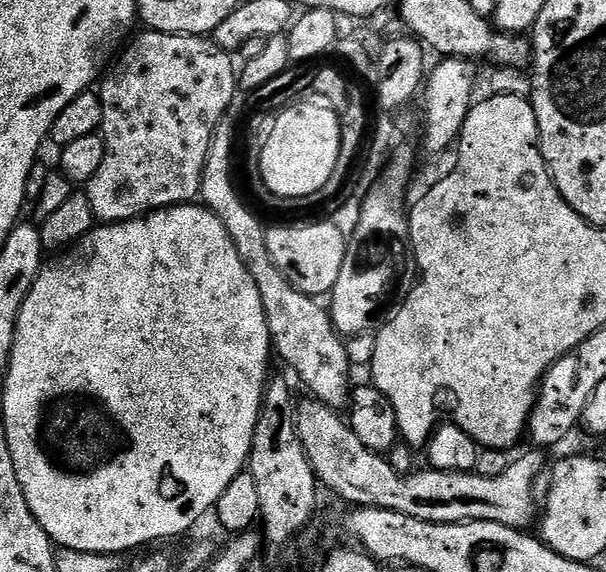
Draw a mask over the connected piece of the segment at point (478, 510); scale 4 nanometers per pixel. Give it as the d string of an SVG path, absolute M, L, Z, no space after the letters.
M311 398L301 399L296 410L296 425L298 426L298 438L304 447L304 453L308 455L308 461L316 471L317 481L324 484L336 496L341 496L348 506L358 508L377 508L378 510L394 510L398 514L406 514L410 518L418 518L422 522L432 524L465 524L471 520L482 522L498 522L502 526L510 526L521 530L528 530L538 520L538 496L536 500L536 483L540 475L545 475L545 453L540 450L531 450L525 456L520 456L509 463L504 473L498 474L498 478L482 478L470 472L438 472L427 470L420 472L413 470L408 476L400 476L390 466L390 462L381 453L362 446L358 434L354 434L351 423L344 420L339 411L328 408L322 402Z

